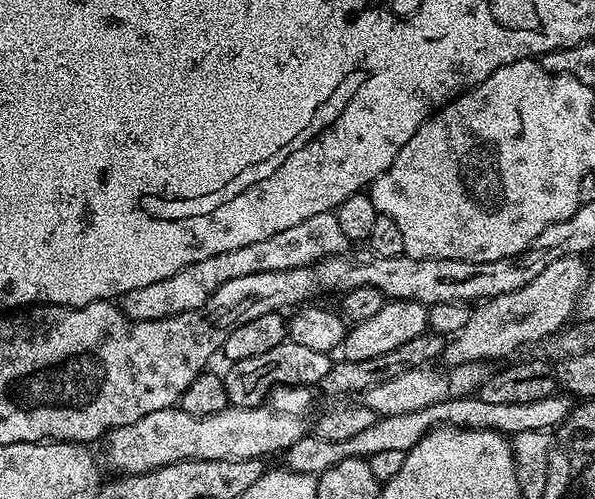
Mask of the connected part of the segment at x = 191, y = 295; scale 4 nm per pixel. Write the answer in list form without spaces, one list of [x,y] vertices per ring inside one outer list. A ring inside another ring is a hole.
[[[320,212],[320,216],[308,216],[308,220],[295,224],[285,232],[276,232],[276,236],[268,236],[268,240],[256,240],[256,244],[244,244],[244,248],[232,248],[232,252],[220,252],[220,256],[208,256],[208,260],[188,264],[188,268],[180,272],[164,280],[156,280],[156,284],[147,284],[145,288],[136,288],[123,294],[120,299],[120,309],[127,318],[137,322],[171,318],[184,312],[199,310],[210,299],[212,292],[220,288],[220,284],[236,280],[236,276],[252,276],[256,272],[276,272],[311,266],[313,262],[318,262],[322,258],[343,253],[347,246],[344,232],[340,232],[337,213]]]

